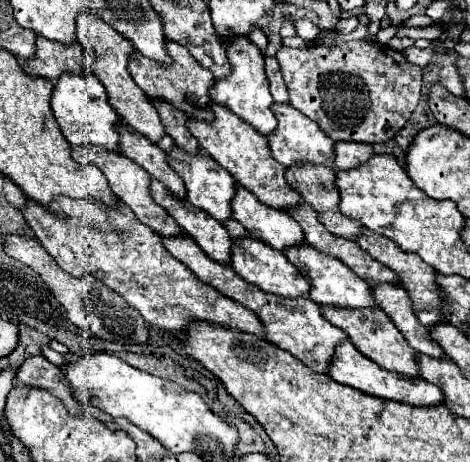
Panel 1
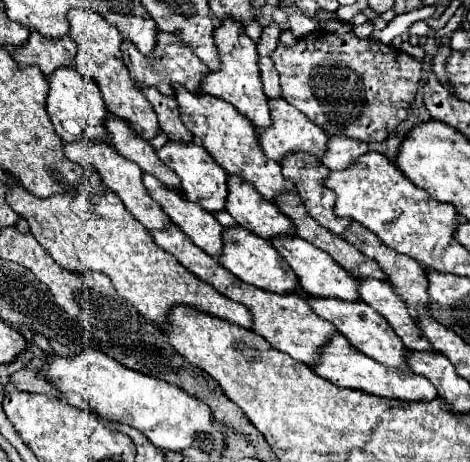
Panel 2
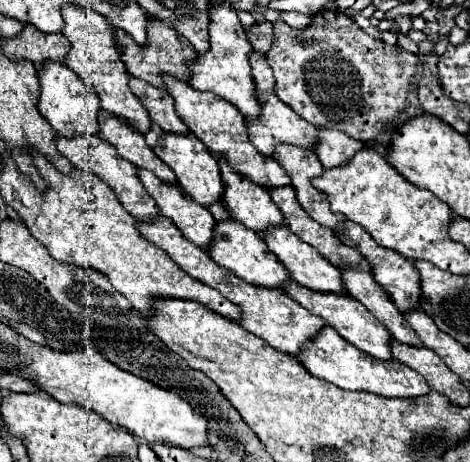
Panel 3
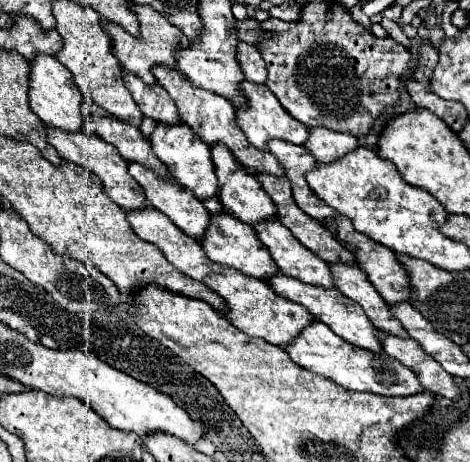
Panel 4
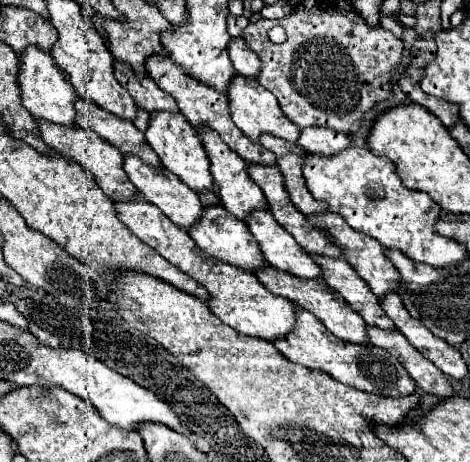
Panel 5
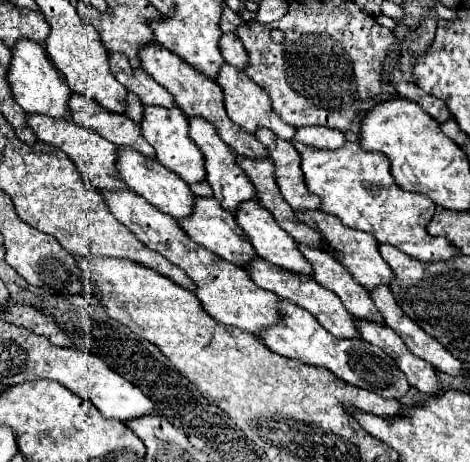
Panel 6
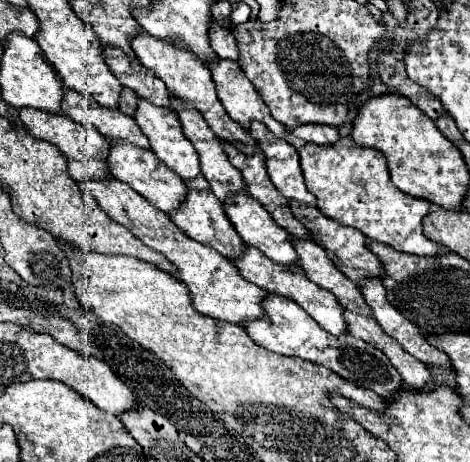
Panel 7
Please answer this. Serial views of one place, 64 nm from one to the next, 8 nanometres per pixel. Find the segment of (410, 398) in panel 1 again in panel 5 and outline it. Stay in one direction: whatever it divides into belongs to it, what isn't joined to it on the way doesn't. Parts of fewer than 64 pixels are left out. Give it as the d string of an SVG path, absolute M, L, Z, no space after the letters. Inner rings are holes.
M298 310L292 332L288 332L286 336L278 336L278 340L272 340L272 344L288 360L298 362L308 368L318 368L330 374L332 378L340 380L342 384L360 388L364 392L398 398L398 396L412 394L416 388L416 382L408 378L408 372L404 372L402 364L384 348L376 348L372 344L344 342L332 336L332 332L328 332L326 326L320 324L320 320L316 320L316 316L312 316L308 310Z

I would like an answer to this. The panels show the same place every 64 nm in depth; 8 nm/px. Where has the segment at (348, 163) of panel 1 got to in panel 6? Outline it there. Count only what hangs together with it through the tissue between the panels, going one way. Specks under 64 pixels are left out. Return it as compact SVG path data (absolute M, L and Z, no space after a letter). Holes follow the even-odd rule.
M296 128L296 142L316 146L316 148L340 148L340 144L346 142L342 132L336 132L334 128Z

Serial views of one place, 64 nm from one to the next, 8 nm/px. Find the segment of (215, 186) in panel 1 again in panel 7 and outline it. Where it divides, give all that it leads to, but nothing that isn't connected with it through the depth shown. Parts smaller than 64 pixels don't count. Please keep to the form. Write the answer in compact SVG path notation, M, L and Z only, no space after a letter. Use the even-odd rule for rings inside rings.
M138 100L136 112L134 112L134 120L138 122L138 126L142 128L142 132L146 134L146 138L150 140L150 150L170 168L174 170L180 178L196 178L200 174L200 162L198 162L198 154L192 146L192 142L182 134L178 116L174 110L164 108L164 106L156 106L148 100Z

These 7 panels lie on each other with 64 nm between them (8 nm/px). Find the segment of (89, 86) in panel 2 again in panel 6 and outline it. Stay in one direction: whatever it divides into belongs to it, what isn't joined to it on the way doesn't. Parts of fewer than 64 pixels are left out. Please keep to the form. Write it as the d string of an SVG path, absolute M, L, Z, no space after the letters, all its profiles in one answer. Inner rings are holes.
M18 40L12 48L12 60L8 66L8 86L12 88L12 98L24 112L34 114L46 114L50 118L68 118L68 100L72 96L72 90L68 88L64 76L56 66L50 62L46 50L42 44L32 40Z

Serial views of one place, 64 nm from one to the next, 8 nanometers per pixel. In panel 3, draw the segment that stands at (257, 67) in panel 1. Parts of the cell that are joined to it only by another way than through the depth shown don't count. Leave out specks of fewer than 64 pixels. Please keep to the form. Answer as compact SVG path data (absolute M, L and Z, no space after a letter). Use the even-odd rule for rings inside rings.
M210 4L208 18L210 18L210 26L208 26L210 48L206 50L206 54L198 54L196 60L188 62L190 86L196 90L214 92L216 96L234 104L242 116L256 118L260 114L260 104L256 100L256 86L250 76L250 64L248 64L252 46L246 40L246 34L236 16L236 10L228 8L228 4Z

